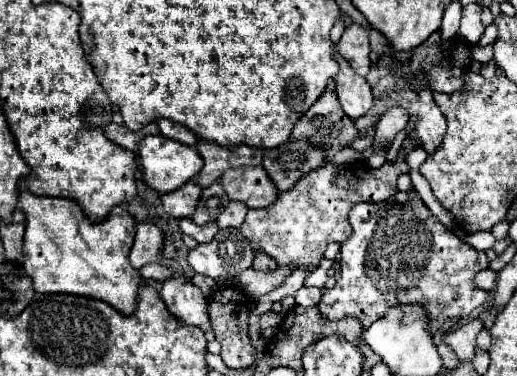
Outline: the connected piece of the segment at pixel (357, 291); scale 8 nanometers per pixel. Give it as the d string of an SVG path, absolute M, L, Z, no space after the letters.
M398 192L388 202L376 206L352 206L350 226L352 236L340 246L340 278L336 280L332 290L326 290L322 294L322 300L318 304L322 318L340 320L344 316L354 316L368 328L370 324L380 320L388 308L396 304L420 304L430 312L430 330L434 334L446 318L468 318L470 312L474 312L486 302L488 292L476 288L474 276L490 266L488 256L462 242L436 216L432 216L418 192Z

